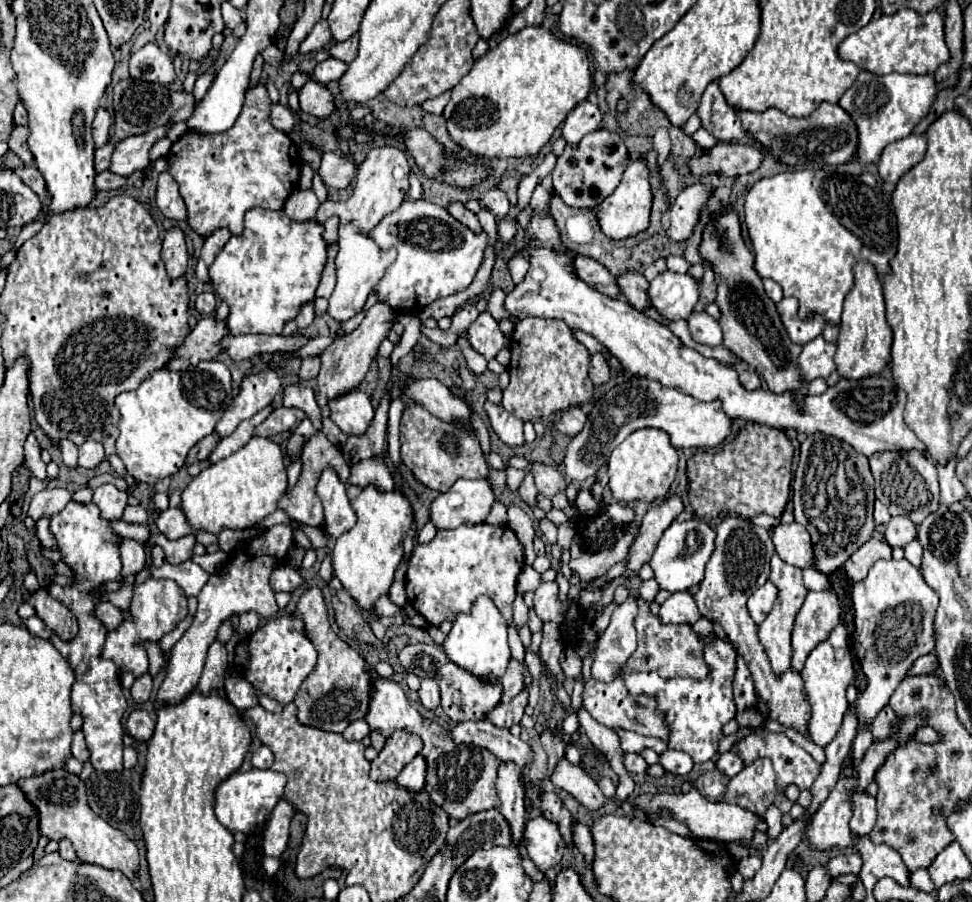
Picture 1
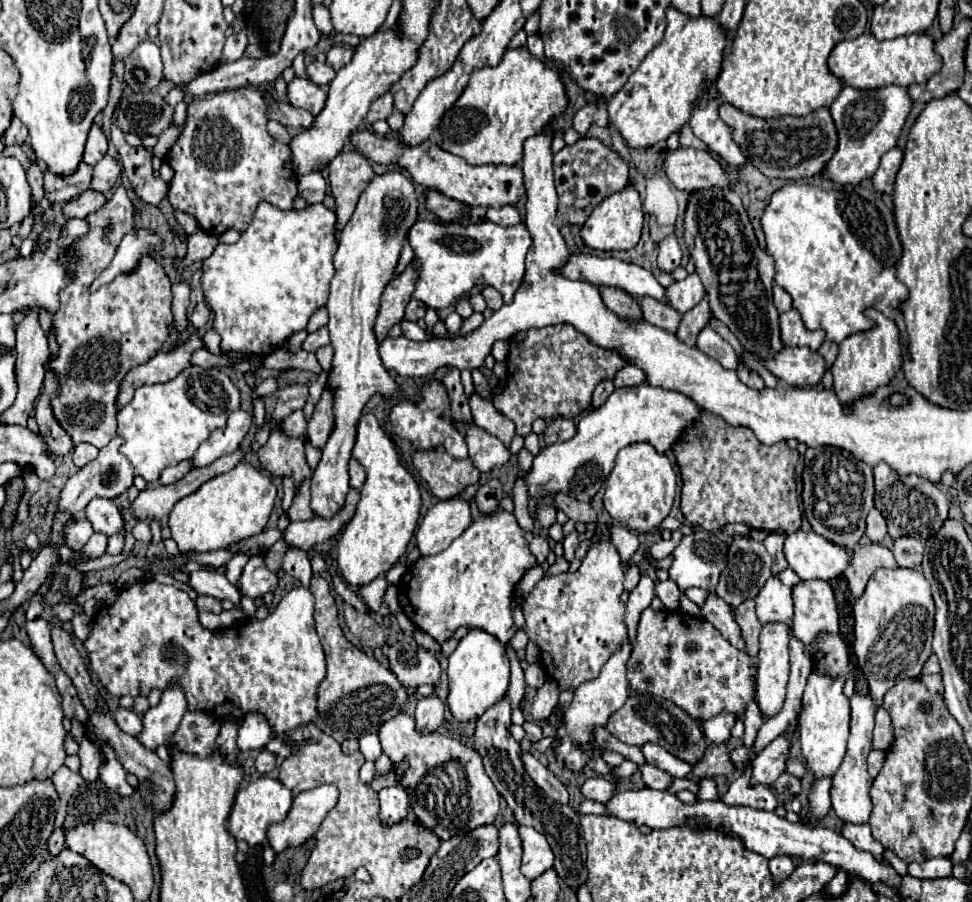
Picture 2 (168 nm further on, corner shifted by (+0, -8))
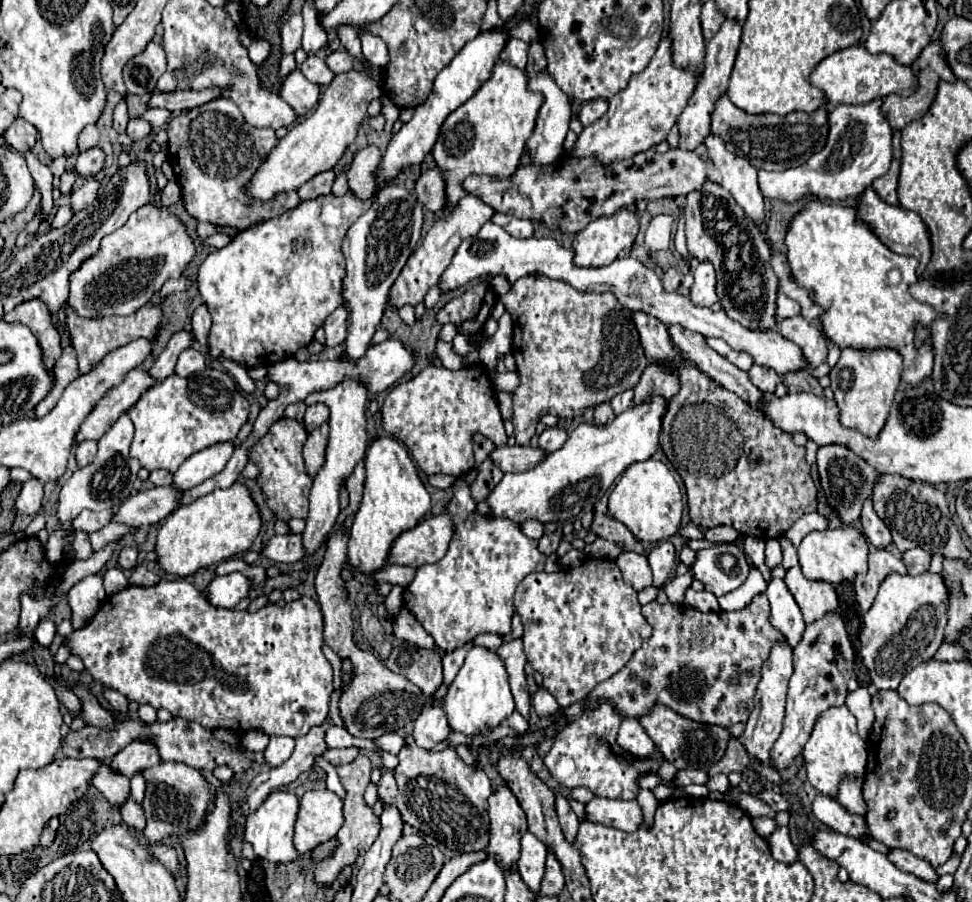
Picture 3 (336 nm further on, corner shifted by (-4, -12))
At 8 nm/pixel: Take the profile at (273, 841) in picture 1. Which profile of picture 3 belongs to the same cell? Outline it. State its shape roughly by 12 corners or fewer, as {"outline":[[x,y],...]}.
{"outline":[[327,791],[299,799],[299,855],[333,839],[343,825],[343,801]]}

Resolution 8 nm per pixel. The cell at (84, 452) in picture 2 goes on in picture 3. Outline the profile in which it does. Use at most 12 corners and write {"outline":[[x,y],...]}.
{"outline":[[97,443],[77,445],[77,465],[85,467],[95,459]]}

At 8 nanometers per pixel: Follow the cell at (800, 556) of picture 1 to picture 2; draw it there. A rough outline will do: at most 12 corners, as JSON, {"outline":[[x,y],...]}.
{"outline":[[815,531],[785,541],[789,567],[801,579],[835,579],[851,551]]}

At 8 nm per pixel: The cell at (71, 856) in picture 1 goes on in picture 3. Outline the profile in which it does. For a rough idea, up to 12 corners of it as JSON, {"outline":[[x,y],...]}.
{"outline":[[59,819],[47,823],[41,835],[41,847],[51,847],[55,841]]}

